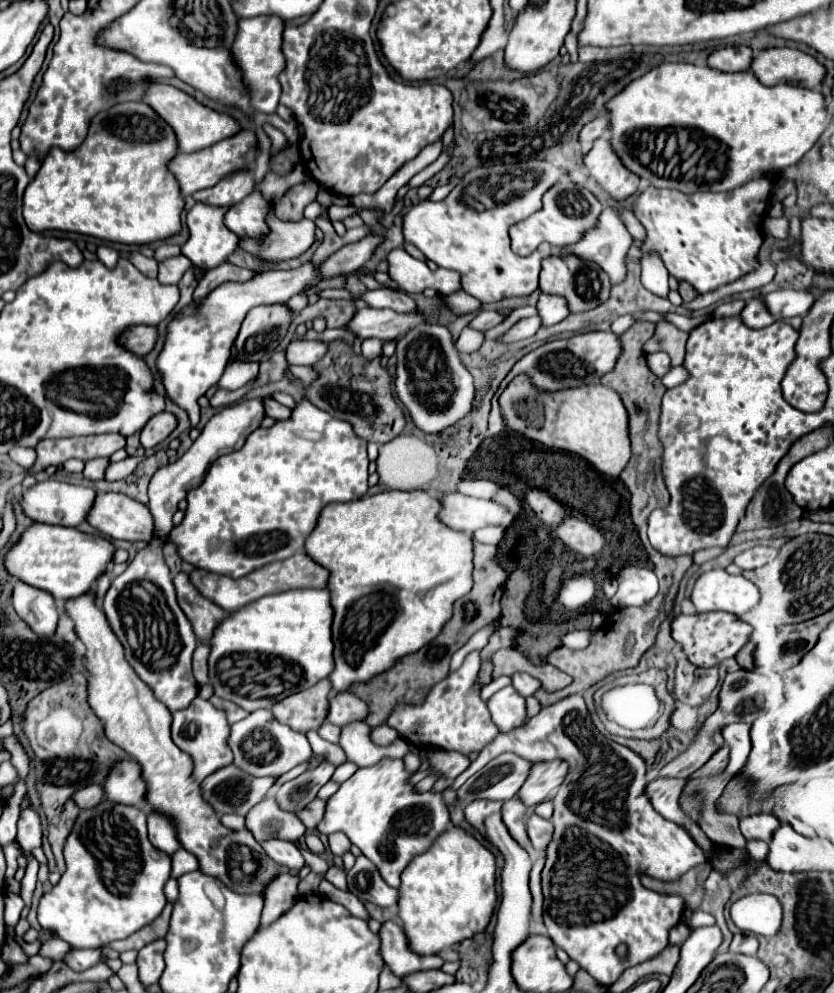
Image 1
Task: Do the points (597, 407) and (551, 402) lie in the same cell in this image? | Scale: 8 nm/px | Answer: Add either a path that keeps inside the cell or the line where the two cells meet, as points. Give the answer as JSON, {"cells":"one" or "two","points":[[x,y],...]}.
{"cells":"one","points":[[573,402]]}

